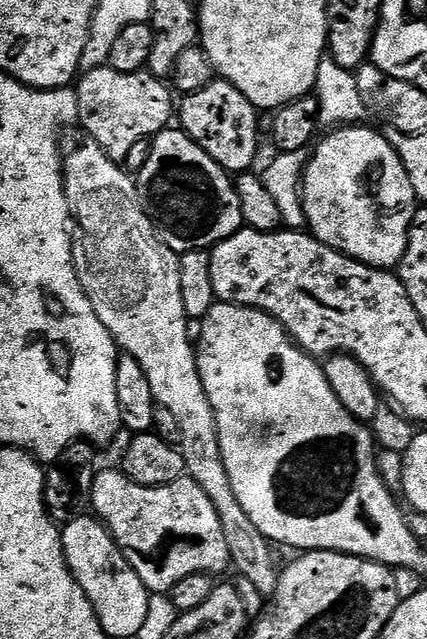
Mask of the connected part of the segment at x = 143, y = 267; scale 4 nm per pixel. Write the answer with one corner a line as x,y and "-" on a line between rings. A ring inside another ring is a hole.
85,142
72,153
63,157
64,189
68,205
72,211
72,219
78,229
72,246
72,265
78,274
78,282
90,298
90,306
94,306
94,314
110,330
116,339
117,349
123,355
134,358
146,374
150,382
155,403
161,408
170,410
178,422
180,431
179,449
184,459
184,471
214,502
214,510
218,510
218,518
222,522
222,534
226,534
226,546
230,550
230,564
233,569
244,575
244,580
260,596
271,598
276,594
280,581
281,569
272,565
273,545
250,522
250,514
242,510
242,502
234,494
234,486
230,486
230,474
226,474
226,462
222,462
222,450
218,442
218,430
214,410
210,406
210,398
206,398
206,390
202,386
200,371
196,365
197,349
194,340
188,337
190,321
184,314
182,306
182,274
180,273
180,256
170,250
160,240
152,219
140,205
140,195
136,189
136,180
128,177
121,165
115,164
97,144

